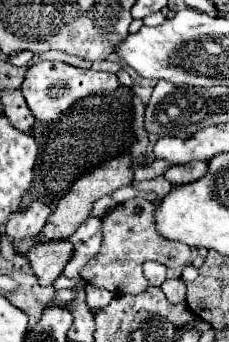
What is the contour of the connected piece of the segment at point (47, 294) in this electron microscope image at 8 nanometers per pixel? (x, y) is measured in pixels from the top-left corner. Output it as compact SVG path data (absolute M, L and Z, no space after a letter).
M36 285L32 288L32 291L37 298L38 301L40 301L45 307L62 307L67 309L68 305L67 303L54 303L54 297L56 290L53 286L40 286Z

